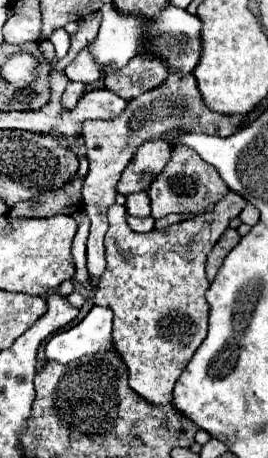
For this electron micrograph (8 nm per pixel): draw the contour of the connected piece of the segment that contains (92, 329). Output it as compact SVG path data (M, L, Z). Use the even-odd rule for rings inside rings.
M94 306L88 316L76 326L52 334L46 344L46 358L70 364L82 356L114 350L112 344L112 312L108 308Z

